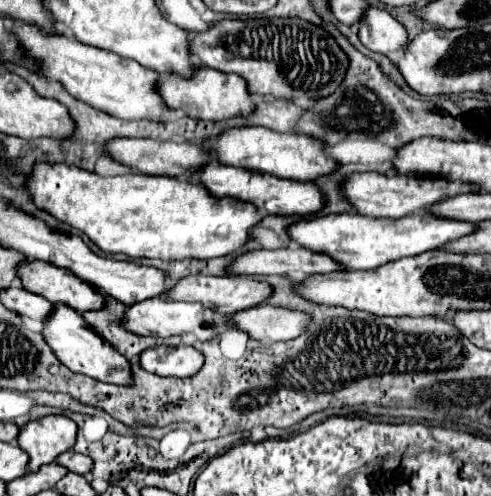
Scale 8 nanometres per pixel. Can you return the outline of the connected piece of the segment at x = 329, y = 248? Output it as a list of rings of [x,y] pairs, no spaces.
[[[429,212],[409,214],[403,218],[369,218],[361,214],[325,214],[325,216],[311,216],[301,218],[287,226],[287,234],[291,242],[331,256],[341,268],[345,270],[373,270],[389,260],[399,260],[405,256],[417,256],[427,250],[437,250],[449,240],[461,238],[473,232],[475,226],[469,222],[455,222],[455,220],[441,220],[431,216]]]

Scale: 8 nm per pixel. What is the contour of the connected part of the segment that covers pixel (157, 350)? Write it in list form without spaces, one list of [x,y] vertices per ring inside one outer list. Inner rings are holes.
[[[153,346],[139,354],[139,364],[159,376],[189,378],[203,366],[203,356],[193,346]]]

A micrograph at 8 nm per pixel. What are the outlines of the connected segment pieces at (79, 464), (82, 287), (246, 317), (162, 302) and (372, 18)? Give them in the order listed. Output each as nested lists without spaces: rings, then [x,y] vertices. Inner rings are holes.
[[[67,450],[67,452],[59,454],[57,464],[65,466],[69,472],[75,472],[75,474],[87,474],[93,468],[93,460],[89,456],[77,454],[73,450]]]
[[[23,260],[17,266],[17,276],[25,290],[39,294],[53,304],[63,302],[77,312],[101,308],[103,294],[65,268],[57,268],[41,260]]]
[[[261,304],[235,312],[235,316],[229,316],[229,320],[233,328],[239,328],[251,340],[279,342],[297,338],[305,330],[309,316],[297,310]]]
[[[161,296],[137,302],[129,306],[127,312],[121,316],[121,326],[125,330],[133,334],[141,334],[141,336],[159,336],[159,338],[167,338],[181,332],[193,332],[197,340],[211,340],[219,336],[223,330],[227,330],[225,322],[227,322],[227,316],[217,314],[213,310],[205,310],[197,302],[171,302]]]
[[[371,6],[367,8],[365,20],[359,22],[359,40],[369,50],[389,56],[405,48],[407,32],[397,20],[389,16],[389,12]]]

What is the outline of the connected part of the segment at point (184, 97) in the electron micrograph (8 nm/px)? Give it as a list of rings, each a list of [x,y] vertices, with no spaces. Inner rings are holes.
[[[195,66],[193,76],[189,78],[183,78],[179,74],[161,76],[157,80],[157,92],[169,108],[183,110],[187,116],[199,118],[199,120],[225,120],[225,118],[233,118],[239,114],[249,116],[255,108],[247,92],[245,80],[241,76],[225,74],[213,68],[201,68],[201,66]]]

